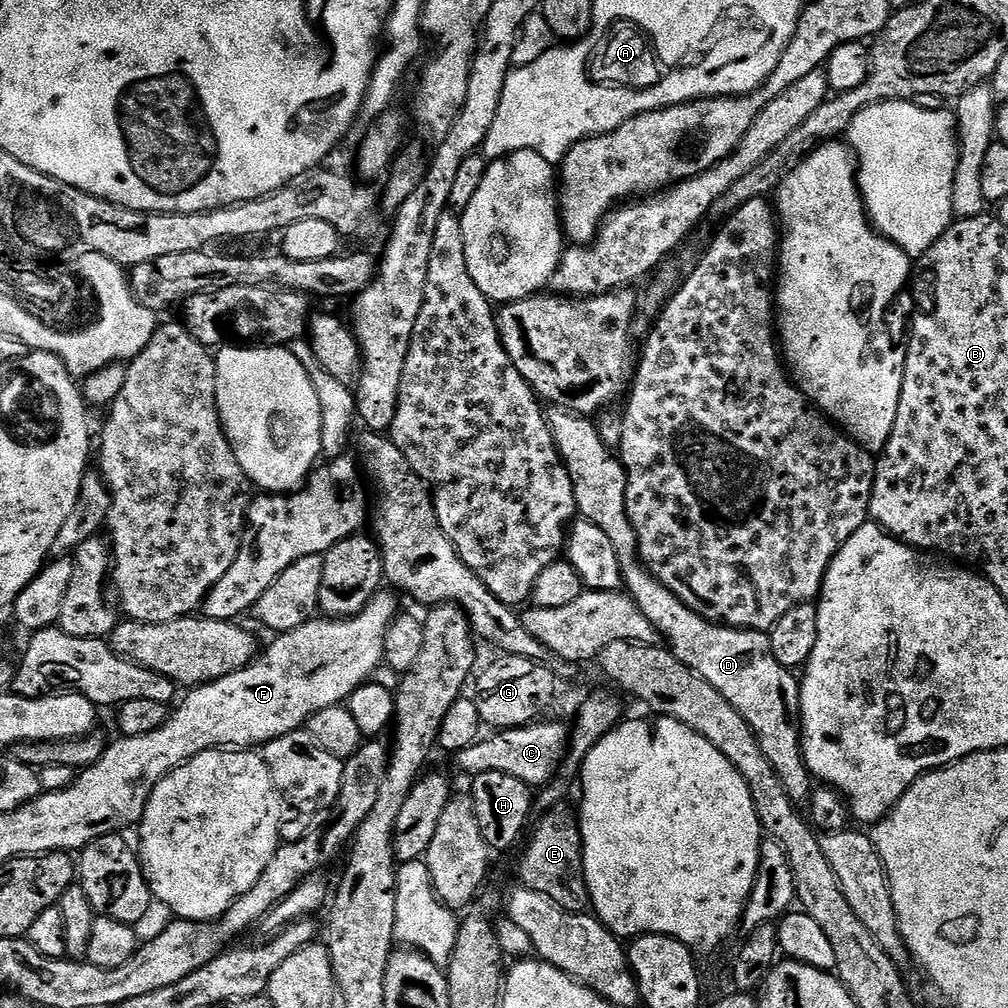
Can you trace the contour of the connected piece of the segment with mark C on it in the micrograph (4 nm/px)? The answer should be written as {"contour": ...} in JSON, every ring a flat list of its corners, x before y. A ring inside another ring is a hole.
{"contour":[[545,719,543,722,533,722,524,724,520,728,506,728,493,731,492,736,485,735,483,738,470,745,466,750,455,753,454,760,464,772,469,772,469,777,475,778,487,772,501,772,510,774,510,778,518,778,523,784,529,786,543,786,557,775,558,769,564,759,564,754,568,746,569,729,564,728,554,721]]}

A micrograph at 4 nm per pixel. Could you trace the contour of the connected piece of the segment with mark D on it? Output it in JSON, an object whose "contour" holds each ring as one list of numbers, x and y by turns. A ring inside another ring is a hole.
{"contour":[[553,407,547,413,548,425,552,427,552,437,556,449,564,460,572,476,572,489,576,495,576,511,583,519,598,526,610,538,624,575,623,585,632,600,650,618,657,633,664,636,667,647,685,666,696,672,750,726,762,746,762,754,774,766,786,794,797,806,808,803,812,795,814,777,806,766,804,752,800,748,800,680,789,669,780,665,778,658,770,650,768,632,755,632,749,628,730,628,702,618,680,601,661,580,657,580,640,561,640,547,634,526,626,514,626,482,628,475,619,455,603,437,600,429,587,416,570,412,567,408]]}

